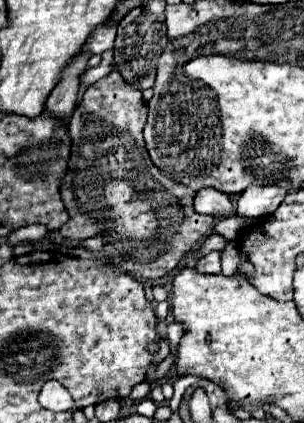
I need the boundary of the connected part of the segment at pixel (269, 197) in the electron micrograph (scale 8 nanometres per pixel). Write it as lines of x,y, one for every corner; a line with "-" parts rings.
252,185
244,193
240,193
236,213
242,217
268,217
282,203
286,193
288,193
286,187

